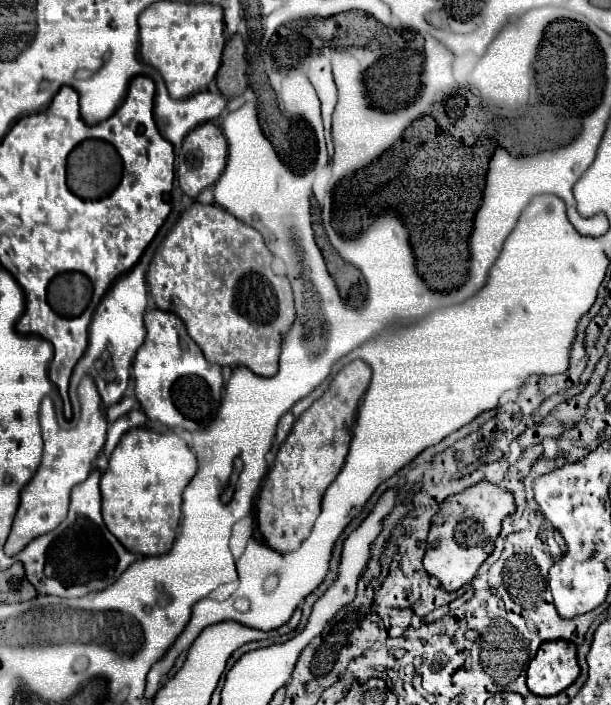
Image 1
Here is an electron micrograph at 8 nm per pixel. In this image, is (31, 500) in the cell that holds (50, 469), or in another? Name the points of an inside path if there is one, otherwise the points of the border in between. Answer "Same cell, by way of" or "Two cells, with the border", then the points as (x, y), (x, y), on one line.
Same cell, by way of (38, 487)

